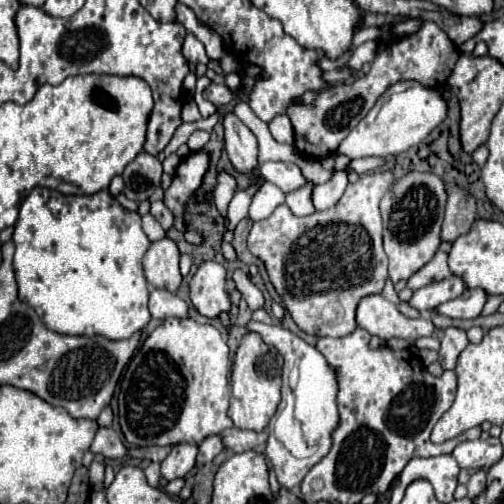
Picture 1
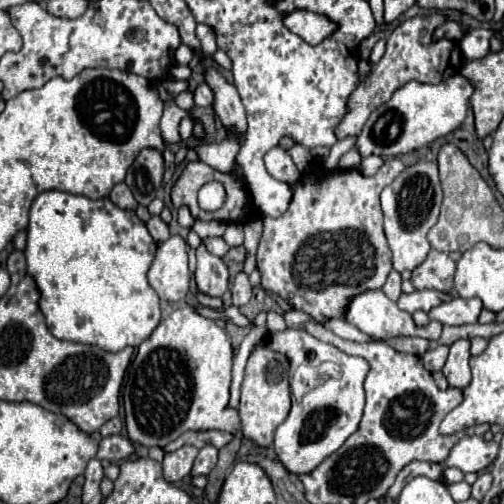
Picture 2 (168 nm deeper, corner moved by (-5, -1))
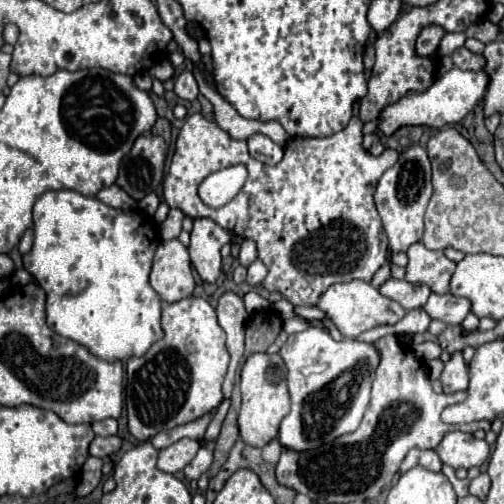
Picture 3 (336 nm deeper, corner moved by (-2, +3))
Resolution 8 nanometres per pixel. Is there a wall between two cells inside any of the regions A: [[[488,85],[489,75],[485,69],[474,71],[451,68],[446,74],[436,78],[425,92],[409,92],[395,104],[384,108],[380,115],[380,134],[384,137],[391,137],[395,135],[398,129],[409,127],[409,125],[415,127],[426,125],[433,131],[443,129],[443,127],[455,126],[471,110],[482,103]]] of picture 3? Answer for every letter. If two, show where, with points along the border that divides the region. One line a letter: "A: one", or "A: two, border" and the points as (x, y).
A: one

